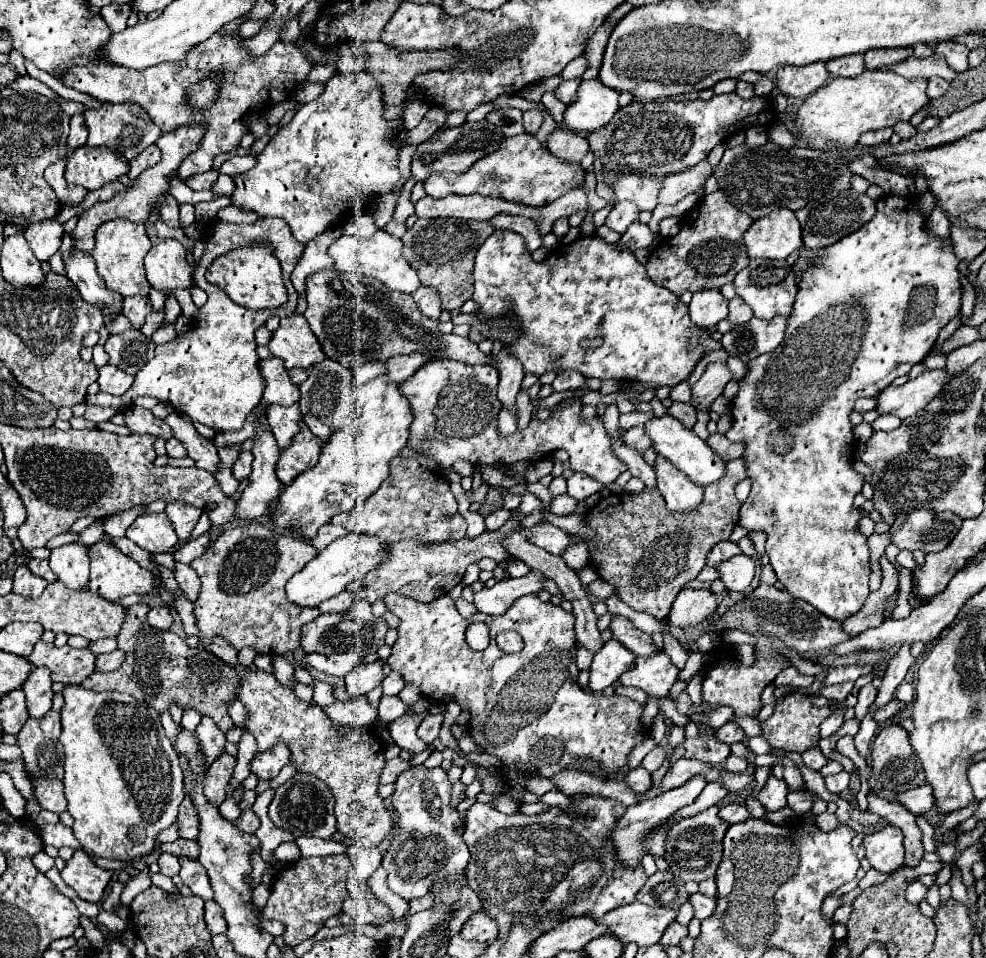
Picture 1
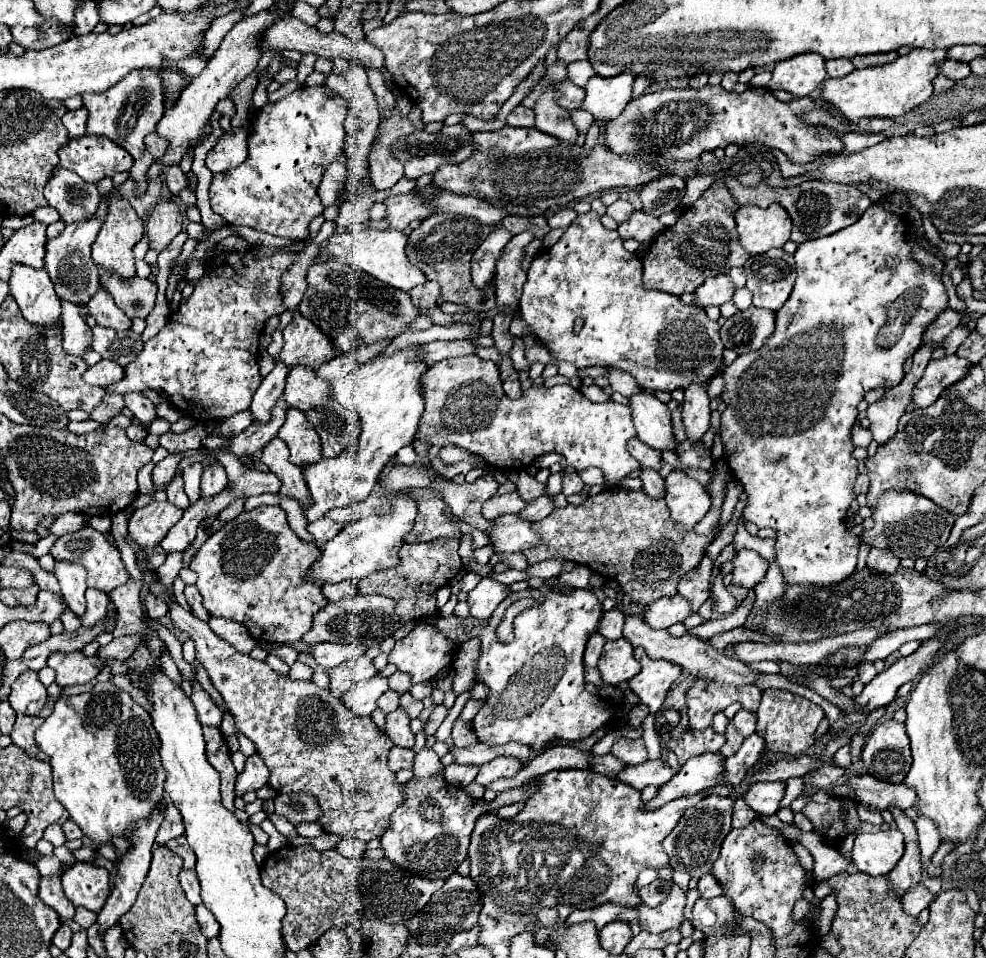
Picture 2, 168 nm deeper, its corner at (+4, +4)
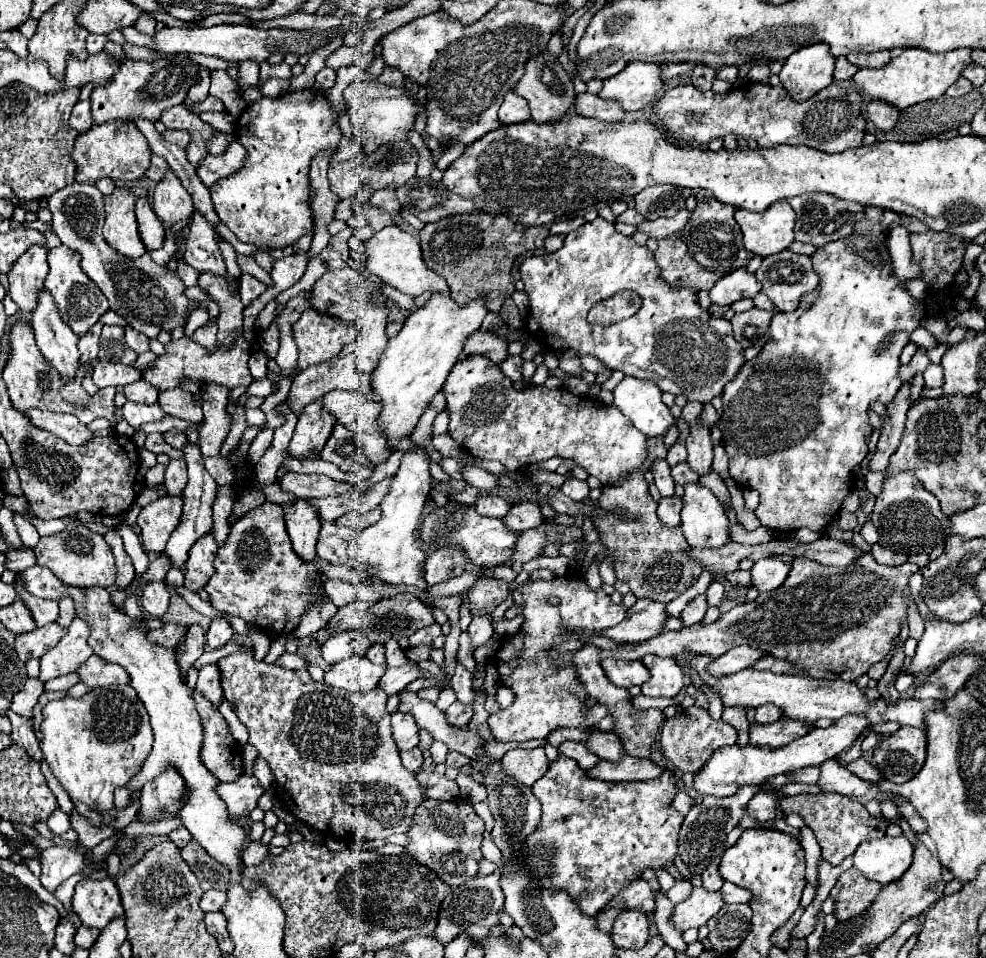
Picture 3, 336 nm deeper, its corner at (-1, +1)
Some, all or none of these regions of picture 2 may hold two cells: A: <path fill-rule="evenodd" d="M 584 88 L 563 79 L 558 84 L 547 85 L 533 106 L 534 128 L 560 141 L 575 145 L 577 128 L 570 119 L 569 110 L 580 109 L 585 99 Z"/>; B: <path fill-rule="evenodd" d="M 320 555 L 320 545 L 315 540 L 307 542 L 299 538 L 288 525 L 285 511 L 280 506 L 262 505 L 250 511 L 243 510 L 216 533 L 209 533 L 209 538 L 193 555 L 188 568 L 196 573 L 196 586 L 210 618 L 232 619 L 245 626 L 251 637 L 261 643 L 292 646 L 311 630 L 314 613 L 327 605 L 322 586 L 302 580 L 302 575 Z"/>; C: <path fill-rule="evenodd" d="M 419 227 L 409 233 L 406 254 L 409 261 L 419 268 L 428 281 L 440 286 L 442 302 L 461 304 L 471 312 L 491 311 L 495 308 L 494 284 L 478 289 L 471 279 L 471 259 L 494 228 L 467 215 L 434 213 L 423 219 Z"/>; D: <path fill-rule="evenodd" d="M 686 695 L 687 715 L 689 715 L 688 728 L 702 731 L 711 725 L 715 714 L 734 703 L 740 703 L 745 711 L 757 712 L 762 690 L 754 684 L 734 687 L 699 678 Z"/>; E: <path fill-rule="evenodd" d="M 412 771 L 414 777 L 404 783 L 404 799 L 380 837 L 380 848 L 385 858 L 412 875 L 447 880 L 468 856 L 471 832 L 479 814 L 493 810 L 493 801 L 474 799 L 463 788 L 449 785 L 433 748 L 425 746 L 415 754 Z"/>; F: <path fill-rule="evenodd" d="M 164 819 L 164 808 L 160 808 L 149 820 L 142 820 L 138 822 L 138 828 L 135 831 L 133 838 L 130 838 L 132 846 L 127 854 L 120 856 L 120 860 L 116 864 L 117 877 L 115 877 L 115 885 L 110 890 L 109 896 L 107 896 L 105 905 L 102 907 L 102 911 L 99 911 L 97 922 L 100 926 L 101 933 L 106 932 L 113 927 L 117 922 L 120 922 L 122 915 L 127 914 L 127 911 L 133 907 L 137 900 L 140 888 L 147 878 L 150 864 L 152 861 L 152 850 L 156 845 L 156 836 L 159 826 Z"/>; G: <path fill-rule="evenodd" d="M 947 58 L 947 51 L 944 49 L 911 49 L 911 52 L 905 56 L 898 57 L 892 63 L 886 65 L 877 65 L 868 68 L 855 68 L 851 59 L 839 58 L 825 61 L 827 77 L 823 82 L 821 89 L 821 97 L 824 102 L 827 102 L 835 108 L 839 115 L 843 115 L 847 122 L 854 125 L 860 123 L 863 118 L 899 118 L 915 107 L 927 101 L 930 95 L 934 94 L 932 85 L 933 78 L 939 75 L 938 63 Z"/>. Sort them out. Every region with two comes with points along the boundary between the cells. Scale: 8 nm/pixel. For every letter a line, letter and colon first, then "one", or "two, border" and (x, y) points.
A: two, border (556, 84), (555, 93), (557, 98), (555, 100), (568, 110)
B: one
C: one
D: one
E: two, border (444, 774), (438, 773), (420, 778), (414, 777)
F: one
G: two, border (855, 70), (842, 77), (827, 77)

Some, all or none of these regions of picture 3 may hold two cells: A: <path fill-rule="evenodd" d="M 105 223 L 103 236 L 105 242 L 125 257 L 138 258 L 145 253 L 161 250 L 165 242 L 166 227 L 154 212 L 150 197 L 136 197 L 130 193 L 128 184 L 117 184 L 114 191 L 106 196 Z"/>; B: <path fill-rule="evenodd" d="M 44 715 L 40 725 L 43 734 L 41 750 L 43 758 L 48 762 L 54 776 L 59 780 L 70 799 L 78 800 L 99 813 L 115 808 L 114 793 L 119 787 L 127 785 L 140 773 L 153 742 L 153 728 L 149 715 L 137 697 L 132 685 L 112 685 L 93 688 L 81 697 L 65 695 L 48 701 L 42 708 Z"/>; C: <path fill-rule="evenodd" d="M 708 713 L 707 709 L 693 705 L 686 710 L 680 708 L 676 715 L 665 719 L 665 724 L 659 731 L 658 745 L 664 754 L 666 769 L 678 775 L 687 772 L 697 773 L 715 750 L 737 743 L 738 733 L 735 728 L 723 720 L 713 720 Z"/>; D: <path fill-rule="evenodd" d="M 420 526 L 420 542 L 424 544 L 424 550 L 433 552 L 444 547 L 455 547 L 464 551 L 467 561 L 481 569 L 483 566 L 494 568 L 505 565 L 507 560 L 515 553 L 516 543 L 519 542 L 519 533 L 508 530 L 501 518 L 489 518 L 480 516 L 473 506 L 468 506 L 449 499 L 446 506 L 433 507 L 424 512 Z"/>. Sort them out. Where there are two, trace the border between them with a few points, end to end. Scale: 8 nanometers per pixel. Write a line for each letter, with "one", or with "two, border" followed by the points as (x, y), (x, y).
A: two, border (137, 198), (134, 205), (134, 213), (138, 234), (146, 252)
B: one
C: one
D: one

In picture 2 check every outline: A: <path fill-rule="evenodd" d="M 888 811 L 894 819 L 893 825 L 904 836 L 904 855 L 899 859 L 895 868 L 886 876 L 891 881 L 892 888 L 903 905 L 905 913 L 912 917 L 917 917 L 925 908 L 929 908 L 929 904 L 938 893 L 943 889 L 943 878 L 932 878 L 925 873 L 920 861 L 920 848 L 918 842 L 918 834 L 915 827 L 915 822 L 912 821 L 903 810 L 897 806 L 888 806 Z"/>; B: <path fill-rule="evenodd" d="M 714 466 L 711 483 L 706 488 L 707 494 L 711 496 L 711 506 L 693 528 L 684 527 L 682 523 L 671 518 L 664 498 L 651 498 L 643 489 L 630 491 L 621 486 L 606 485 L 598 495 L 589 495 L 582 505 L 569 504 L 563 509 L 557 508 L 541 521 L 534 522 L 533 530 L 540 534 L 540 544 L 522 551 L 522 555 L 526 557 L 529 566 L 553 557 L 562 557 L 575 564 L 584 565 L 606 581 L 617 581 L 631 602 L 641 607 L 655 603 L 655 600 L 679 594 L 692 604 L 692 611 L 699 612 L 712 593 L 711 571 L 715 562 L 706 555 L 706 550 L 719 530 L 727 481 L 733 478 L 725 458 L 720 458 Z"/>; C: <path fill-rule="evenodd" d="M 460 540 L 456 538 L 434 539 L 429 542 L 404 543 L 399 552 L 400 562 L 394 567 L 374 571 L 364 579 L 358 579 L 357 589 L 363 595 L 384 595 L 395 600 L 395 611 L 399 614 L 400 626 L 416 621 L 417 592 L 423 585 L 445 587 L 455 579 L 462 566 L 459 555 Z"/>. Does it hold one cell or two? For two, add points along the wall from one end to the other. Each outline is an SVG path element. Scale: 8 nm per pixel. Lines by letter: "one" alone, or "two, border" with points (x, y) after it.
A: two, border (936, 895), (923, 883), (917, 881), (900, 897)
B: two, border (705, 553), (698, 565), (691, 569), (677, 583), (678, 593)
C: one

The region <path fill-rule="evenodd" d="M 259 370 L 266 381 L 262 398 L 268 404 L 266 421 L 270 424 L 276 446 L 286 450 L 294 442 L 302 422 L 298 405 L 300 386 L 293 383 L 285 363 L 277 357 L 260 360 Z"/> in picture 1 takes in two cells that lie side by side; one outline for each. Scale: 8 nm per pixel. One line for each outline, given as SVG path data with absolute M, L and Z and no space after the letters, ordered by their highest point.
M277 358L260 360L259 370L266 381L262 400L268 405L294 406L298 403L300 386L293 383L285 363Z
M298 403L289 407L268 405L266 421L270 424L269 429L272 430L272 435L276 439L276 446L279 446L280 450L286 450L300 431L302 418Z

